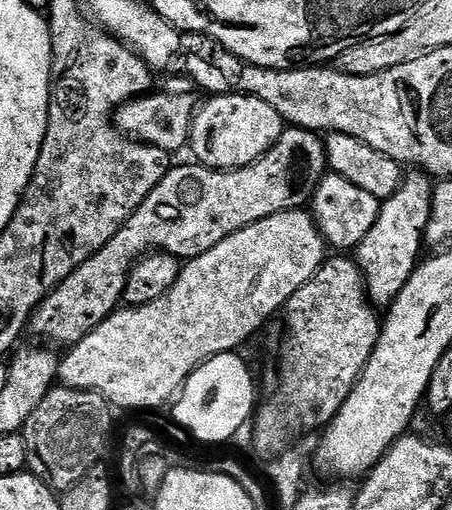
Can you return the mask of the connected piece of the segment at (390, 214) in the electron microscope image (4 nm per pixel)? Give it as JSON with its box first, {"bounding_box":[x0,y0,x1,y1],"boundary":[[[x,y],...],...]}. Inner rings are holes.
{"bounding_box":[354,172,433,308],"boundary":[[[412,172],[400,187],[380,204],[380,215],[354,251],[354,261],[364,273],[368,300],[377,308],[387,308],[406,288],[410,276],[421,261],[426,224],[430,220],[433,179],[423,172]]]}

